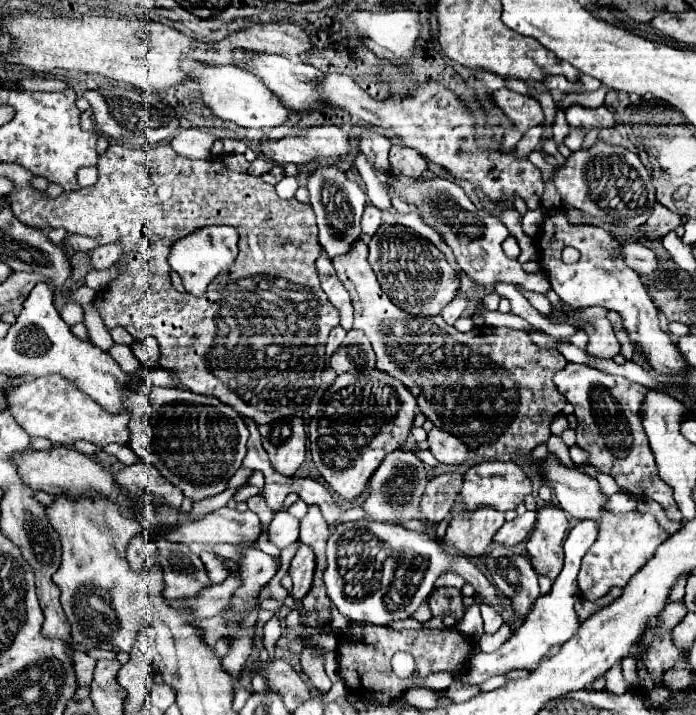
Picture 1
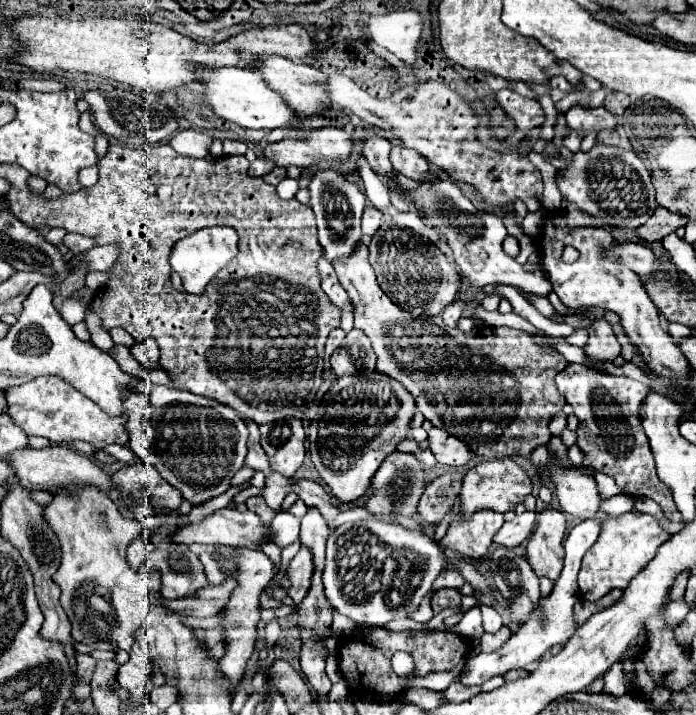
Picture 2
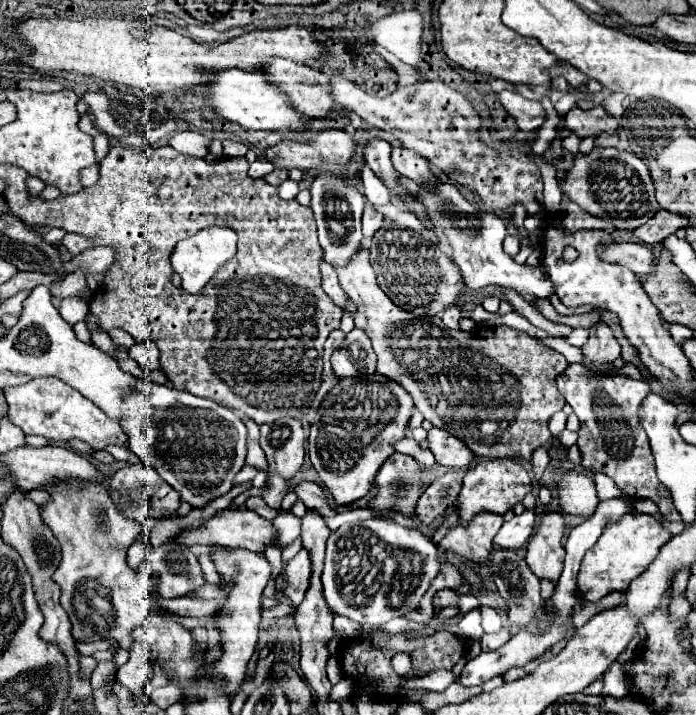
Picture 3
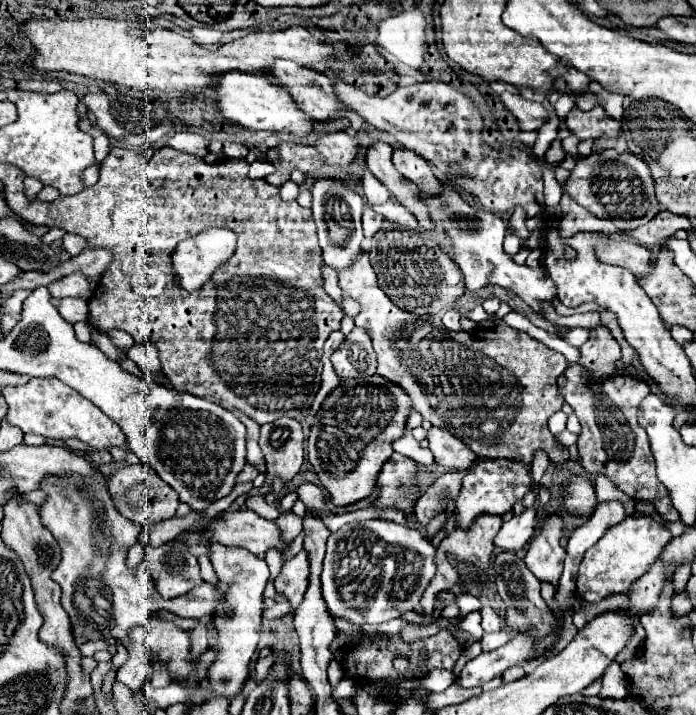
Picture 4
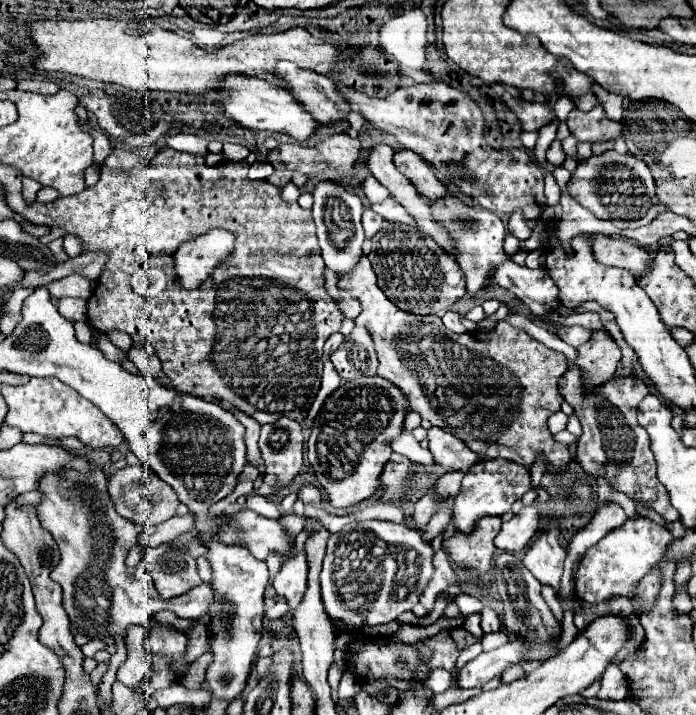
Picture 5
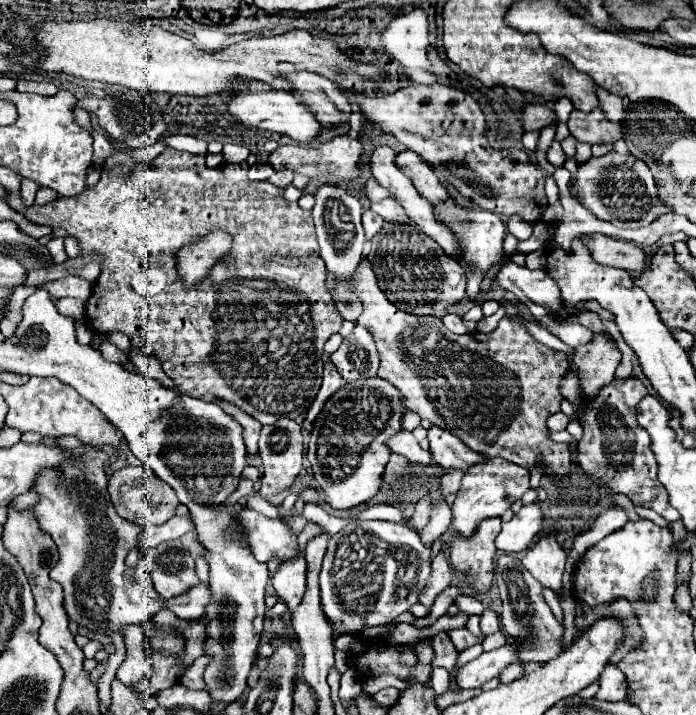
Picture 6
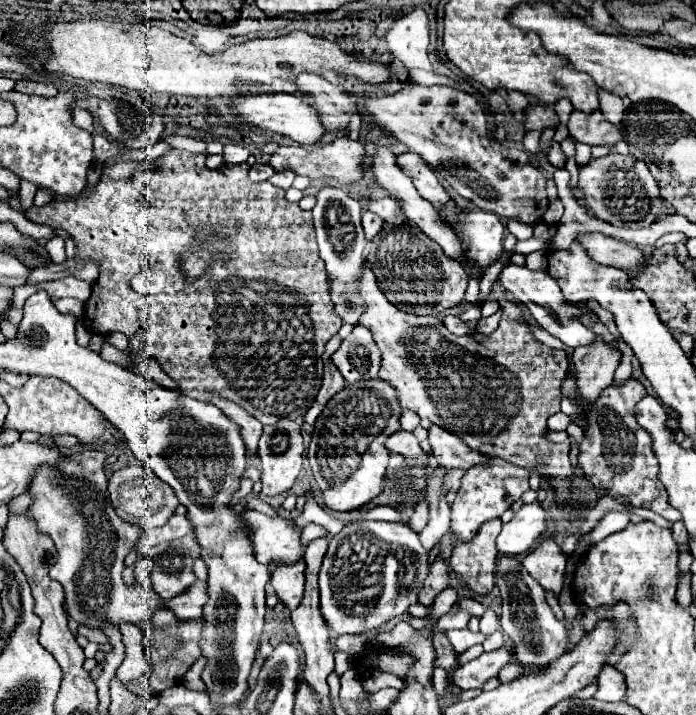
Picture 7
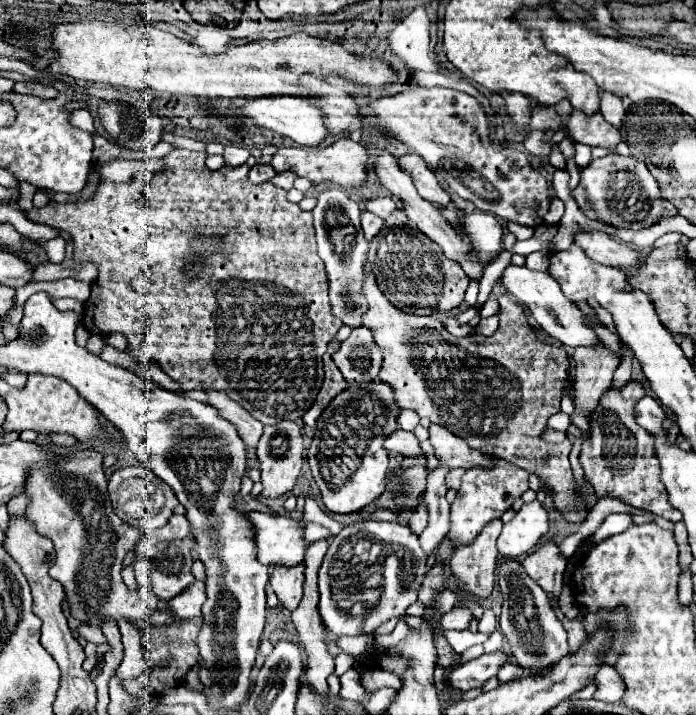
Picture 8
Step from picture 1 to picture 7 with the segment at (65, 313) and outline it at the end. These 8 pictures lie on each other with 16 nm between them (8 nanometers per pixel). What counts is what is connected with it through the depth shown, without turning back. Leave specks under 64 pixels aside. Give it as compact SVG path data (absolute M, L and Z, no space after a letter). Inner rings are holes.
M60 298L60 300L54 300L54 306L60 310L60 312L72 312L76 316L82 318L82 308L84 304L80 300L74 300L74 298Z

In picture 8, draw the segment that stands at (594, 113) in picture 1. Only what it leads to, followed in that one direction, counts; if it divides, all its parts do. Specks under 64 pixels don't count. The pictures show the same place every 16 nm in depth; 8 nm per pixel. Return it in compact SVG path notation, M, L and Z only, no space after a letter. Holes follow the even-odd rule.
M572 112L568 120L568 128L576 142L586 146L600 146L606 148L610 154L616 154L616 146L622 142L620 132L610 126L602 114L588 116L584 112Z

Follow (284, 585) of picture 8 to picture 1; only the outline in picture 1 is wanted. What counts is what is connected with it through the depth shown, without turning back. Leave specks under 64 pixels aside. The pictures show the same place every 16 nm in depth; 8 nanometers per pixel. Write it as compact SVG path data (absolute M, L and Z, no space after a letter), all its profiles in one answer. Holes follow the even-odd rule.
M300 544L298 554L292 558L288 574L292 578L292 590L288 592L296 602L306 596L312 584L312 568L314 568L314 552L306 544Z

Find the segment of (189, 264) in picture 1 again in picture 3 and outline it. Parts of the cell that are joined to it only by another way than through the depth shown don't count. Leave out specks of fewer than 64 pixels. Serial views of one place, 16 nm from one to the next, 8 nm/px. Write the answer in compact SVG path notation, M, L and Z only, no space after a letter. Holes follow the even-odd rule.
M206 228L188 240L182 240L172 252L172 268L182 278L182 288L186 292L200 292L204 284L236 254L236 232L230 228Z

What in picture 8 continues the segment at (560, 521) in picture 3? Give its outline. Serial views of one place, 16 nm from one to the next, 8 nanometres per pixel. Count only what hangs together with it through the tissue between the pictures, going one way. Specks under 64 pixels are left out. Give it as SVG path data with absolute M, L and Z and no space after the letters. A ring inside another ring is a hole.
M540 544L532 556L526 556L522 560L524 572L554 600L558 602L558 596L562 592L562 574L566 568L564 558L558 556L556 544Z

